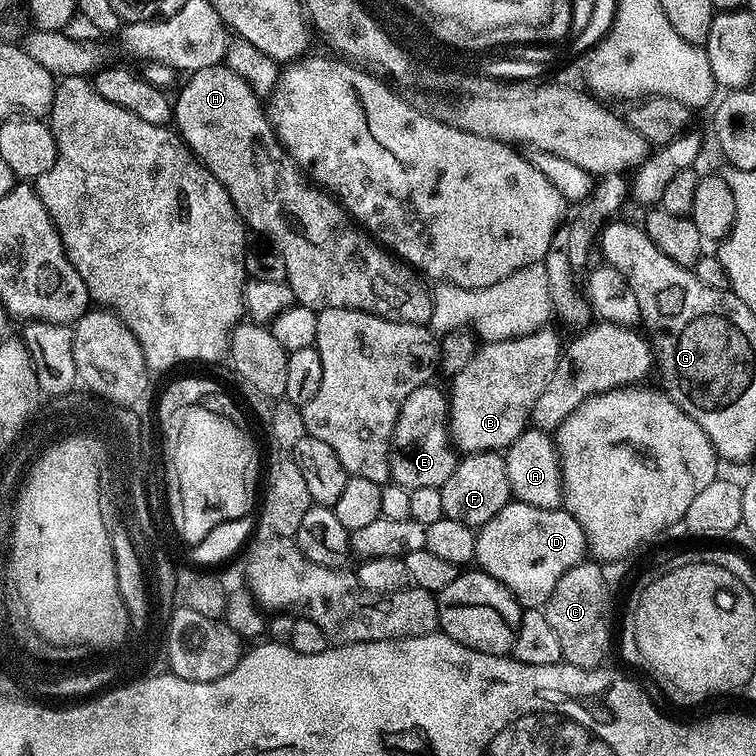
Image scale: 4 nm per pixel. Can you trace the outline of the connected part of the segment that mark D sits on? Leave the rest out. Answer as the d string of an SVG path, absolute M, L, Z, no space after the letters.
M509 502L476 532L475 563L479 571L510 589L521 609L543 608L558 578L585 556L584 531L567 510L542 510L538 506Z

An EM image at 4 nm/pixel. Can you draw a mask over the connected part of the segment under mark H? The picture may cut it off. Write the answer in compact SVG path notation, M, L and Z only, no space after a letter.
M223 63L214 66L206 66L202 70L191 73L187 77L188 80L184 85L179 85L180 93L174 96L174 128L183 136L193 154L210 170L210 174L214 174L214 178L218 178L218 182L222 182L222 186L226 190L226 194L230 194L230 198L234 202L234 206L238 210L241 220L249 229L252 228L260 236L265 236L267 243L275 247L277 252L282 254L282 258L286 258L286 283L290 286L290 290L294 290L296 295L296 303L323 310L326 308L349 308L350 310L358 310L366 314L374 314L378 318L386 318L394 322L410 322L411 324L427 325L430 314L432 313L432 292L429 285L418 275L415 268L404 263L403 260L397 258L393 253L385 250L373 237L369 236L363 228L357 226L352 217L348 215L345 209L341 208L339 203L329 193L321 190L315 183L310 182L309 177L305 175L299 164L288 155L277 139L275 132L272 131L272 124L269 123L265 105L262 103L261 97L255 90L247 84L246 81L238 74L234 74L234 70L230 70Z

